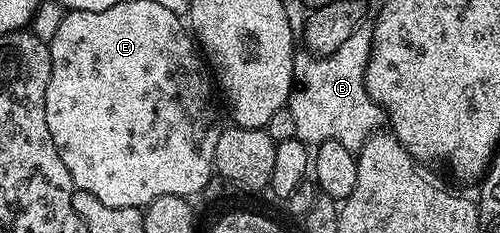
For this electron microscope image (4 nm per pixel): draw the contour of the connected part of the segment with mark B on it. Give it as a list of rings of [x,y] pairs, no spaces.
[[[360,24],[337,52],[332,55],[316,57],[308,52],[299,52],[295,56],[295,84],[291,87],[291,96],[287,100],[286,109],[293,112],[293,120],[297,123],[295,137],[308,144],[318,144],[325,140],[337,140],[337,144],[345,144],[345,148],[358,151],[366,144],[372,134],[382,131],[385,126],[385,115],[379,105],[369,96],[365,88],[365,68],[371,55],[371,26]]]

